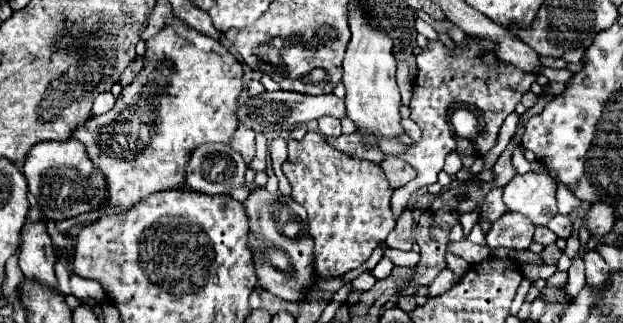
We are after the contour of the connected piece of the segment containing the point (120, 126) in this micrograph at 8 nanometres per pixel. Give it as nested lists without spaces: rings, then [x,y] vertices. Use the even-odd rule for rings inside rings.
[[[168,16],[164,28],[146,42],[144,68],[136,80],[122,90],[116,106],[102,116],[92,116],[90,122],[74,130],[74,136],[86,146],[92,162],[98,170],[102,170],[108,182],[108,204],[102,208],[108,210],[108,214],[120,214],[154,192],[180,188],[186,178],[184,170],[194,146],[204,142],[230,144],[232,134],[238,128],[234,112],[240,90],[242,66],[230,50],[218,40],[192,30],[178,16]]]

